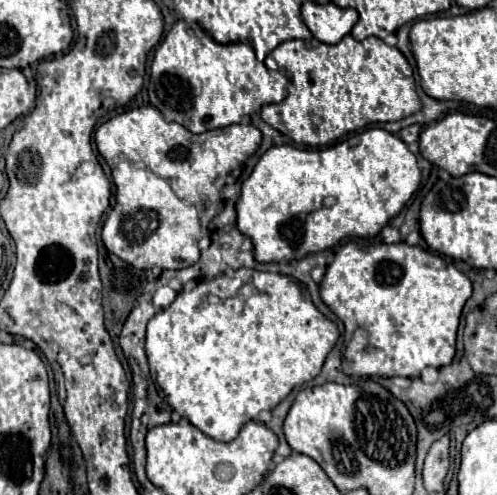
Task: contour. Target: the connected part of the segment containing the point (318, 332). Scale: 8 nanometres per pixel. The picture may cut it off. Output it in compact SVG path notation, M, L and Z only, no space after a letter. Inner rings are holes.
M242 267L196 283L194 289L178 293L170 307L156 313L146 329L146 355L152 381L162 389L168 405L204 435L230 443L248 421L258 419L260 411L272 411L294 387L312 381L338 335L338 327L314 307L308 291L298 281Z

